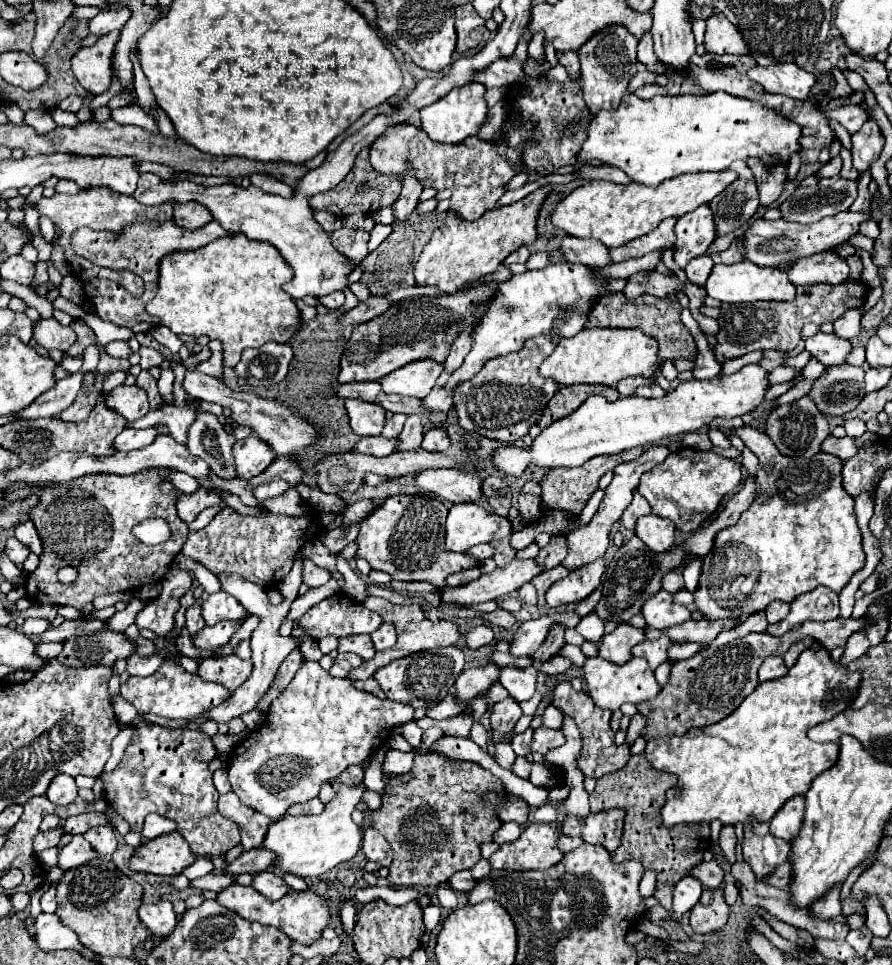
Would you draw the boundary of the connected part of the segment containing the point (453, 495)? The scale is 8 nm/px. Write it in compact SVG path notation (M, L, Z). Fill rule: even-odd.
M426 470L416 476L414 484L422 492L432 492L454 504L476 502L482 496L482 480L476 474L466 474L460 470Z

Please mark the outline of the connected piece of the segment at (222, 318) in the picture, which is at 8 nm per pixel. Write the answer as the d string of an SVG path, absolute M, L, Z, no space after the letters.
M242 234L232 238L220 238L204 248L192 252L174 252L164 256L160 264L158 294L146 306L150 316L160 318L160 324L168 326L174 334L190 334L194 338L208 336L222 342L224 366L232 368L240 362L240 354L246 348L260 348L266 342L286 344L300 332L300 310L296 302L282 290L282 284L292 280L294 272L280 252L268 242L252 242Z

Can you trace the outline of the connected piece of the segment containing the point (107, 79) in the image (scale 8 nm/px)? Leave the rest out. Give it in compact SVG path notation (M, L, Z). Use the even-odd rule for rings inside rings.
M120 32L102 36L94 46L78 50L72 56L72 72L84 90L90 94L102 94L112 82L112 48L116 46Z

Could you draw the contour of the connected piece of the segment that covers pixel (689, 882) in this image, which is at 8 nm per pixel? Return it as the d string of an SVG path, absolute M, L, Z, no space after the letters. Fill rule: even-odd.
M684 876L674 886L674 902L670 908L670 918L674 922L680 922L682 916L700 900L700 894L702 894L702 884L692 876Z

